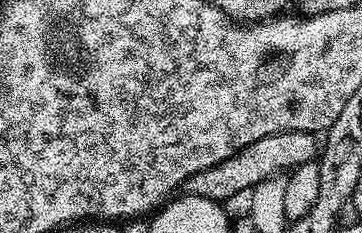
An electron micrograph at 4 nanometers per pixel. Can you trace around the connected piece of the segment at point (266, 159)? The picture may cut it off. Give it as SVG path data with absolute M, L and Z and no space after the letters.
M290 130L265 136L260 140L255 140L247 148L241 149L235 156L228 157L227 160L209 169L203 169L194 176L189 176L180 186L180 191L187 195L203 196L211 204L224 203L235 193L249 190L264 179L276 177L314 161L319 152L319 142L318 139L316 142L315 138L314 133L303 130Z

